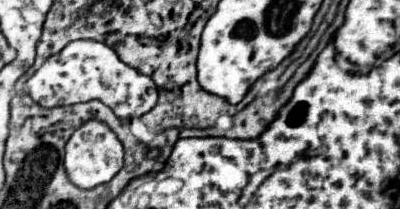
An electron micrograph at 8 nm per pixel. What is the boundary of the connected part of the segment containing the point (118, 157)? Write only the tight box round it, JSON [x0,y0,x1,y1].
[64,122,124,190]

